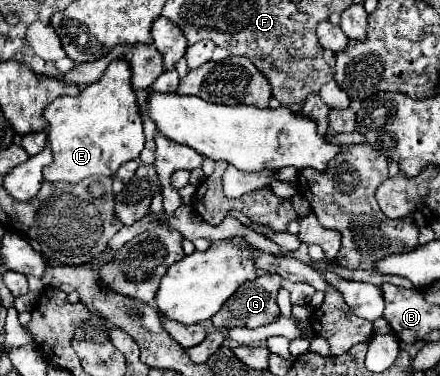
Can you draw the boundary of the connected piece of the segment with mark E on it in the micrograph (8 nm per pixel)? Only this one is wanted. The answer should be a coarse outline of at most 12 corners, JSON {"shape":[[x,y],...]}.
{"shape":[[129,65],[45,107],[45,181],[115,175],[145,137]]}

